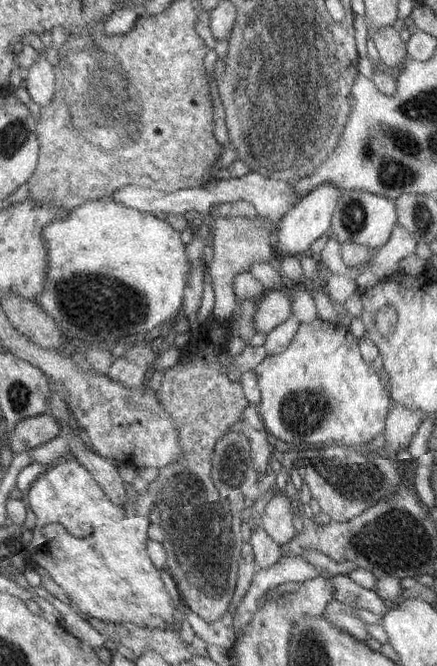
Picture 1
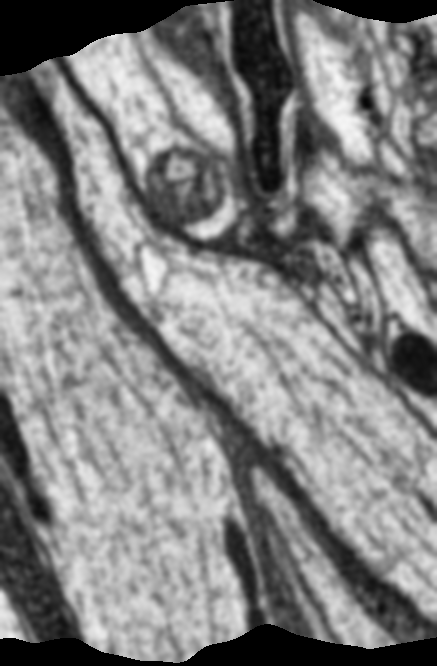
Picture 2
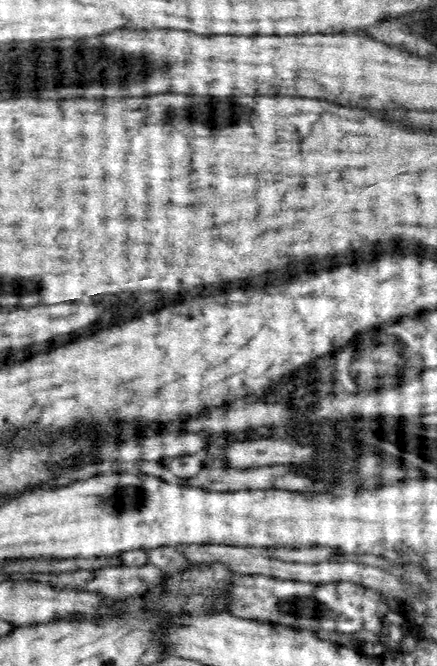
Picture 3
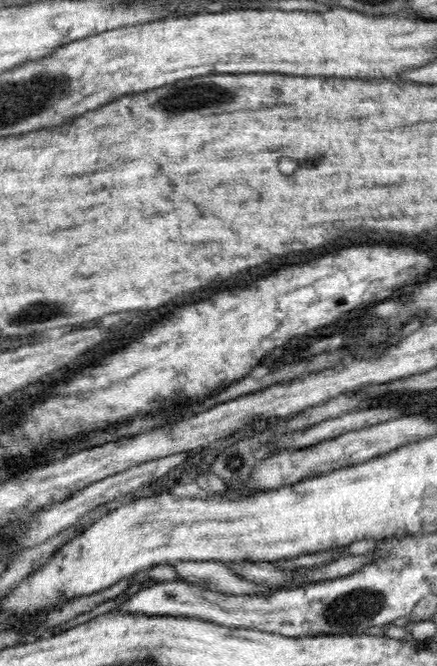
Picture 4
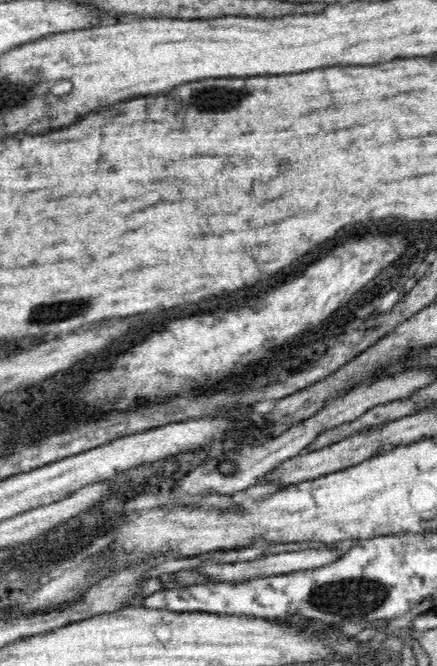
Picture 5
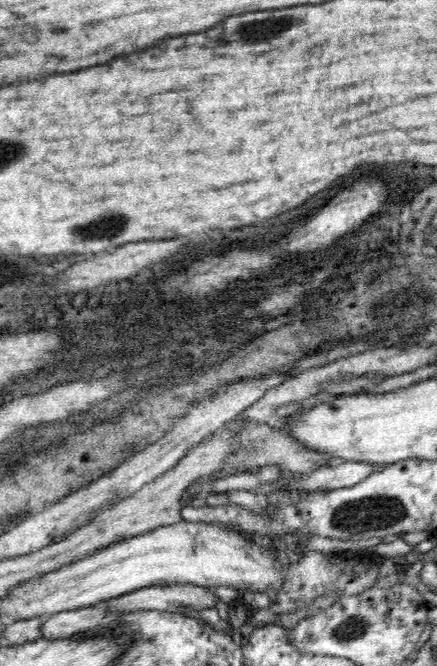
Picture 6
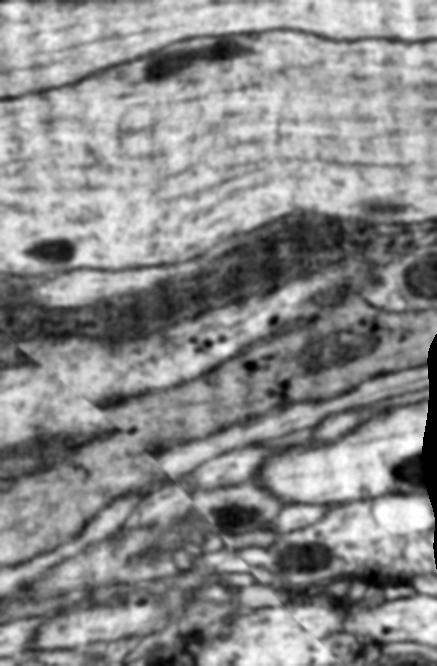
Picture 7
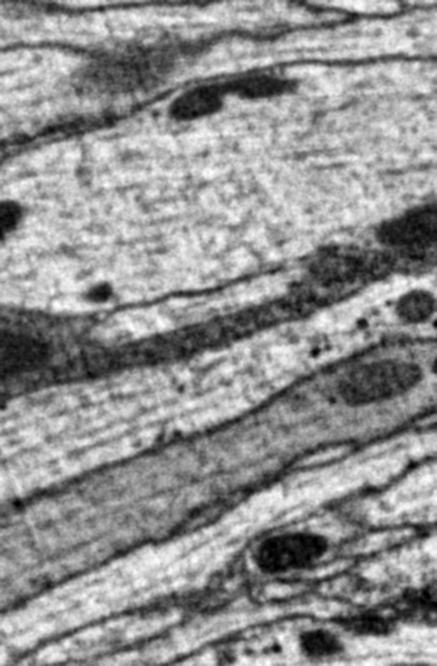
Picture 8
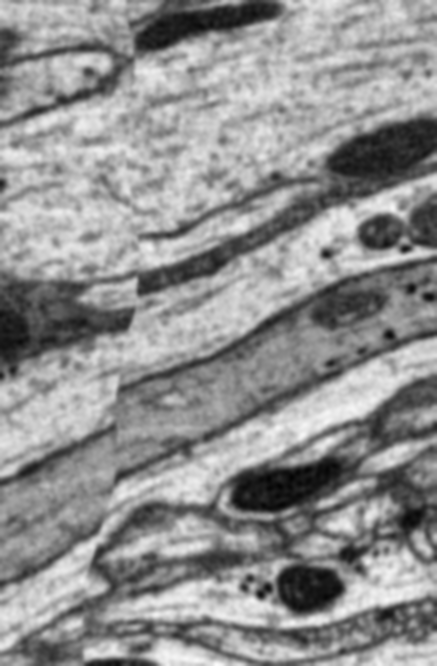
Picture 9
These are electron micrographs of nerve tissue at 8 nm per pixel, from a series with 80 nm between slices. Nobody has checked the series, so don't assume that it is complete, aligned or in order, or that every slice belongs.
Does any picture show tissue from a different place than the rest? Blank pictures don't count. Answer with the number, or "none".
1

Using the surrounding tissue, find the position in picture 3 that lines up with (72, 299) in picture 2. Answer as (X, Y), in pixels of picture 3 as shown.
(283, 226)

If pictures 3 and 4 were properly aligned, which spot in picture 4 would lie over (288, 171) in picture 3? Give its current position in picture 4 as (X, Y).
(270, 150)

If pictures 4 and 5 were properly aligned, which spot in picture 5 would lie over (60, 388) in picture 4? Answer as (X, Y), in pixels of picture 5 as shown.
(52, 395)

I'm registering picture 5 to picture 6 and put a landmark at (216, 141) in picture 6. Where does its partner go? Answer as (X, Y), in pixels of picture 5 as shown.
(190, 208)

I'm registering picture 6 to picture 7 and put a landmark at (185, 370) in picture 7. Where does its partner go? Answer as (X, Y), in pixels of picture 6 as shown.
(253, 328)

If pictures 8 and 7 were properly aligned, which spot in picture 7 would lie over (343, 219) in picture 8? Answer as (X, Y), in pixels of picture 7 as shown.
(308, 188)

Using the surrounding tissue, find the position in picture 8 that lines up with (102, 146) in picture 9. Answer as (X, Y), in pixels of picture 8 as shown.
(140, 171)

